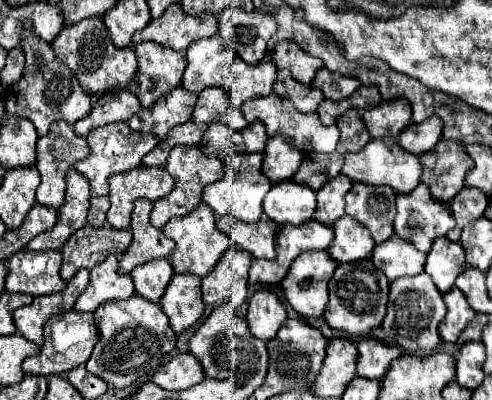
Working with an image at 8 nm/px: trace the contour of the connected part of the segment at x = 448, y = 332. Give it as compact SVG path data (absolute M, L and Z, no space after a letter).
M454 286L448 294L444 294L444 302L446 302L446 318L444 322L440 322L440 336L446 342L456 342L464 330L464 326L468 326L468 322L472 322L472 318L476 316L476 312L468 306L464 294Z

